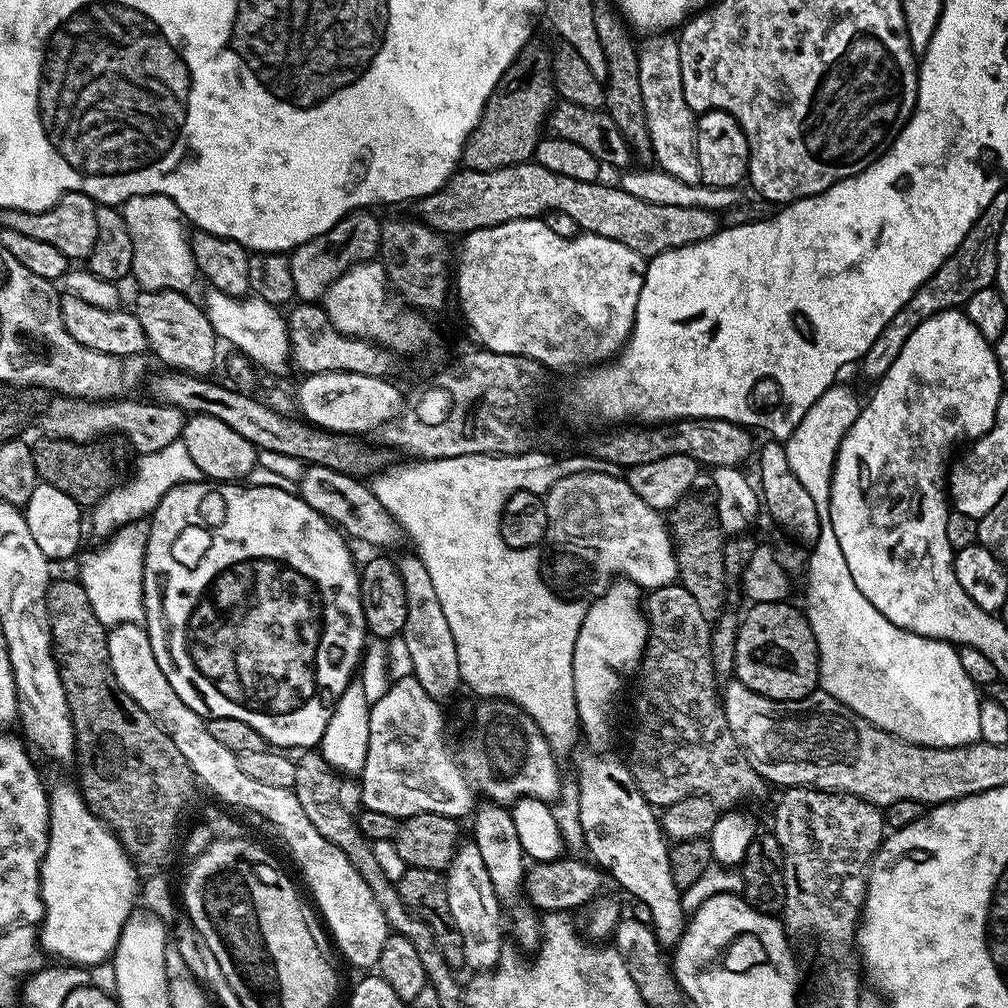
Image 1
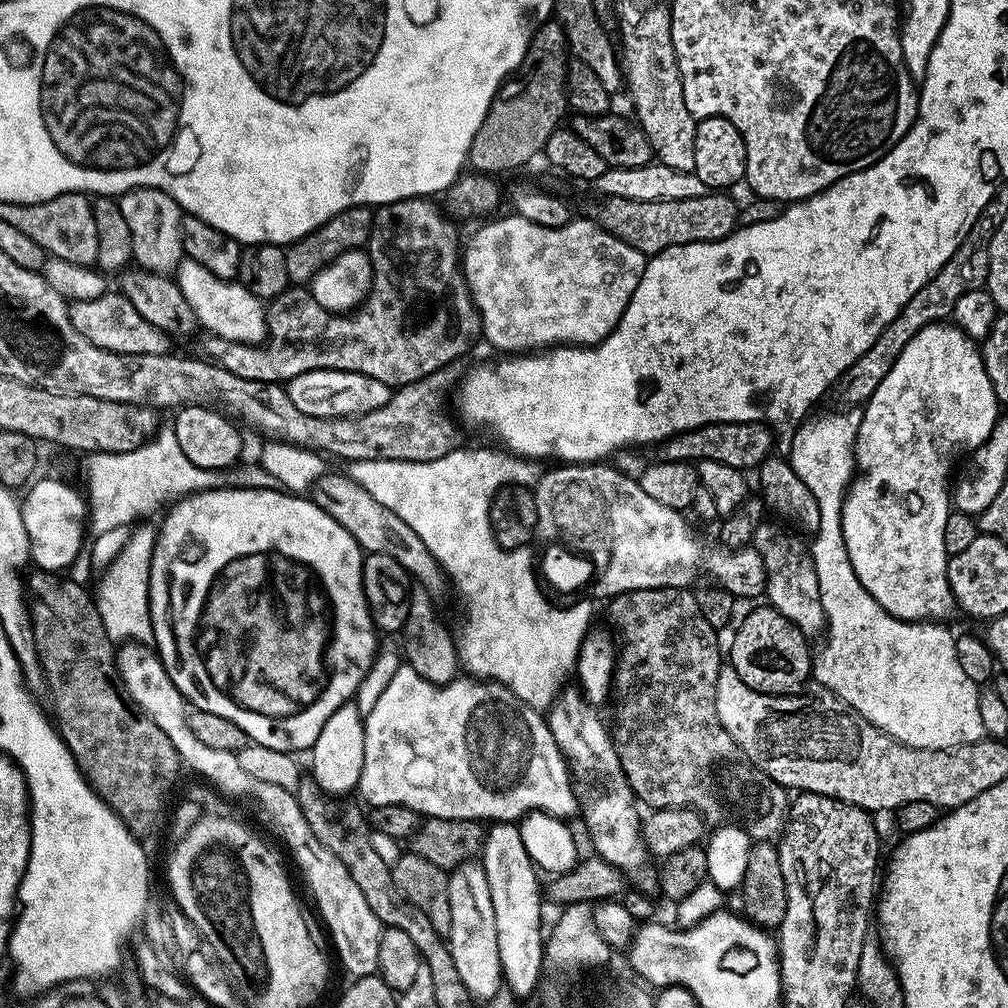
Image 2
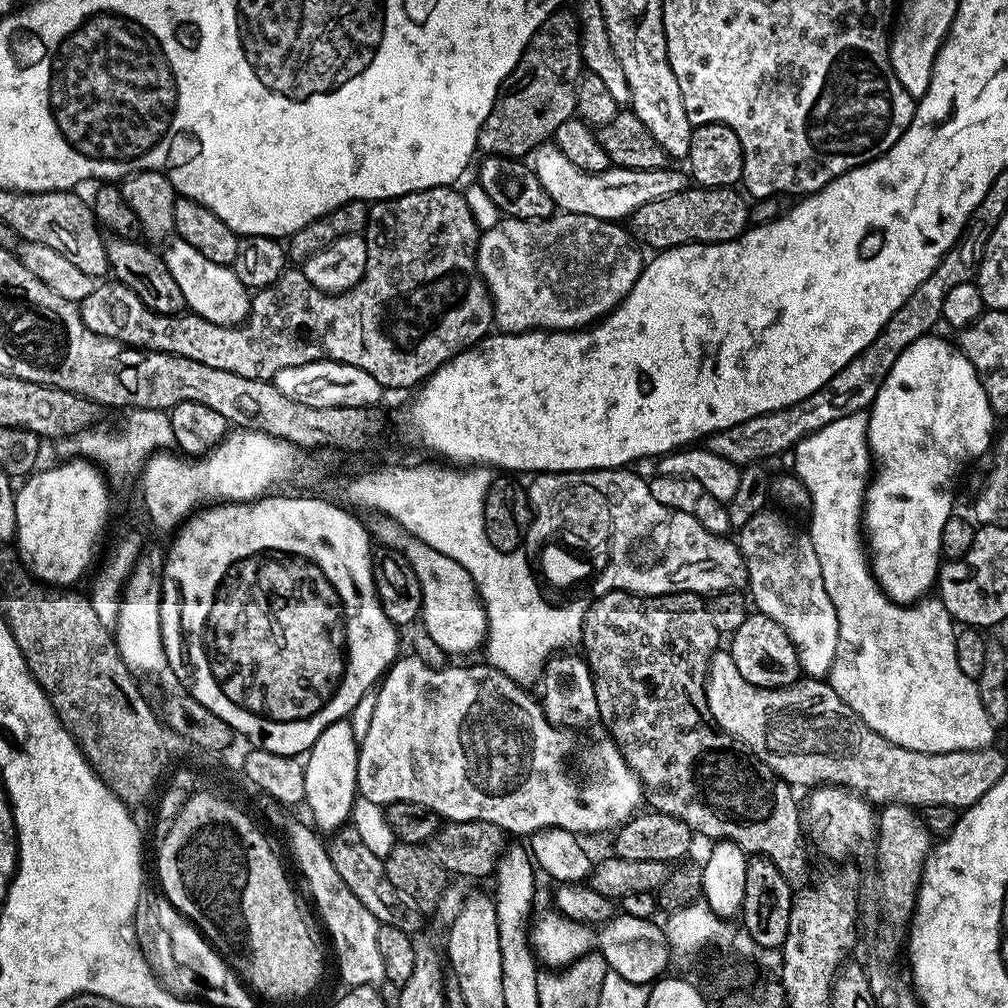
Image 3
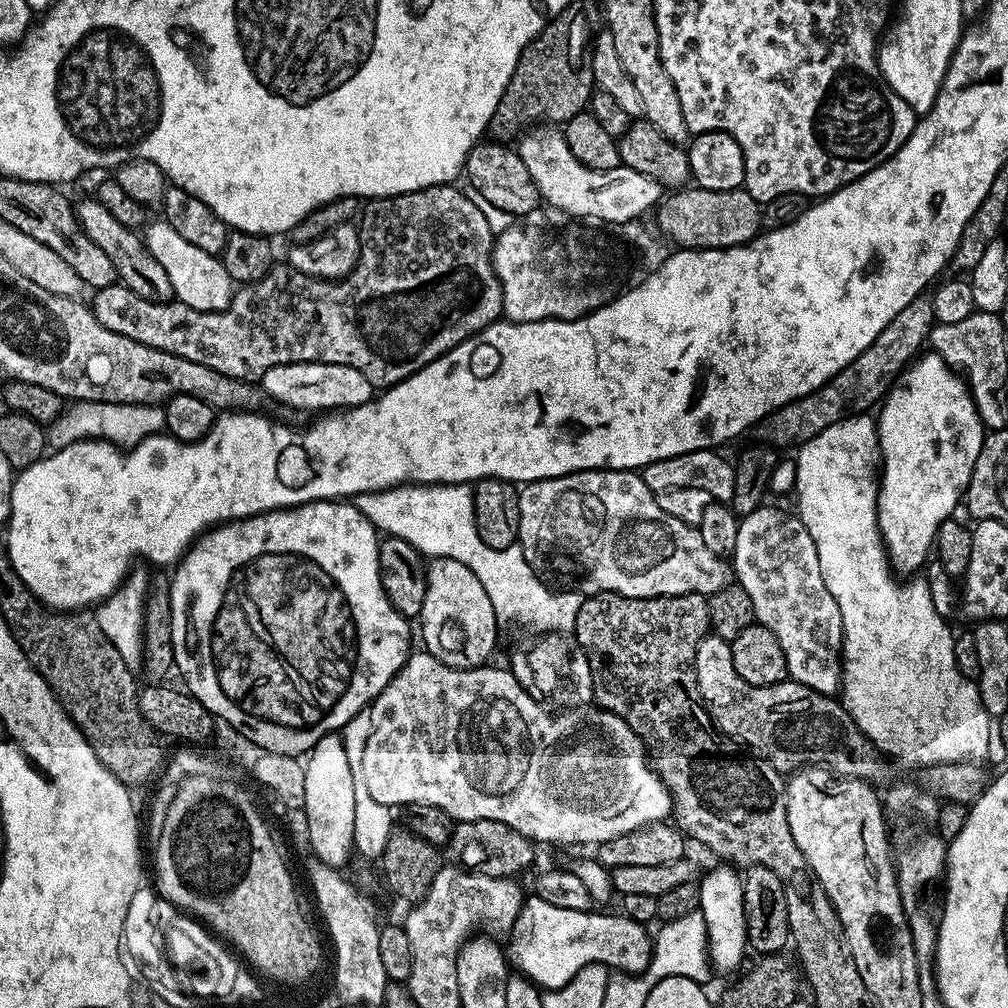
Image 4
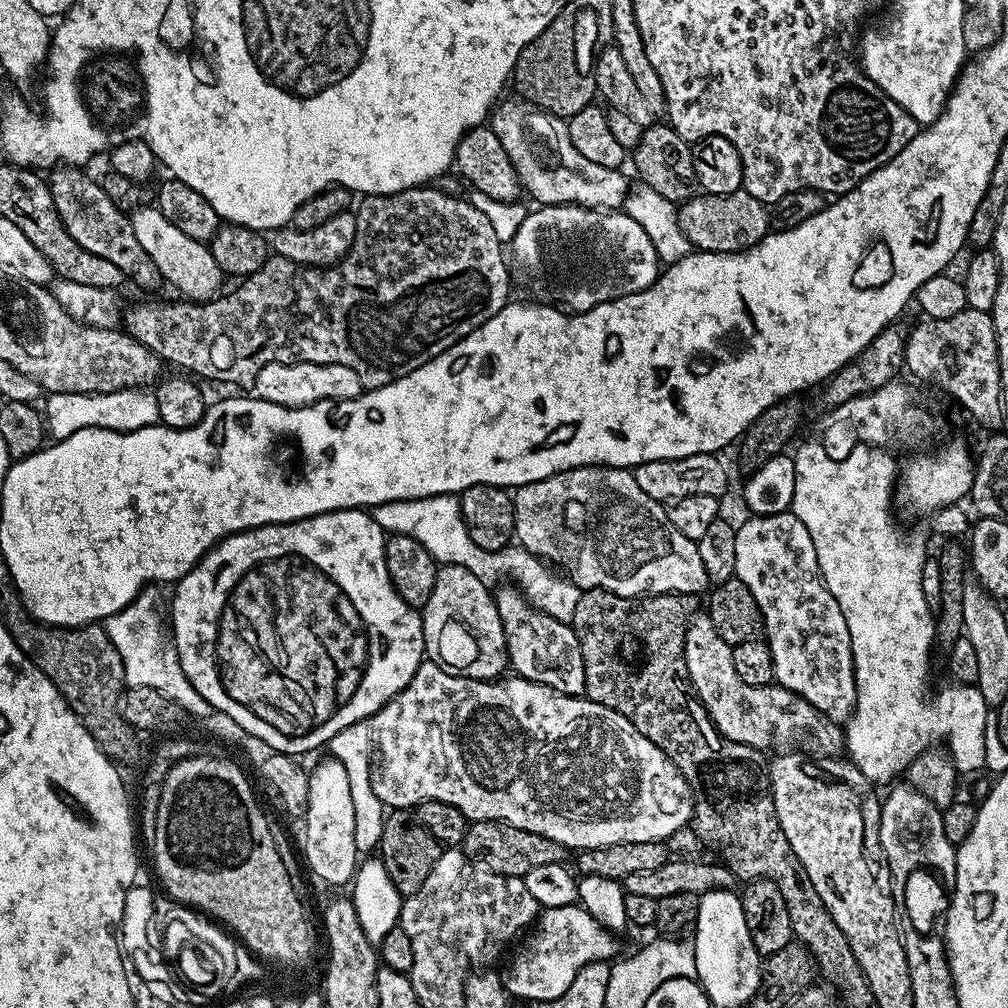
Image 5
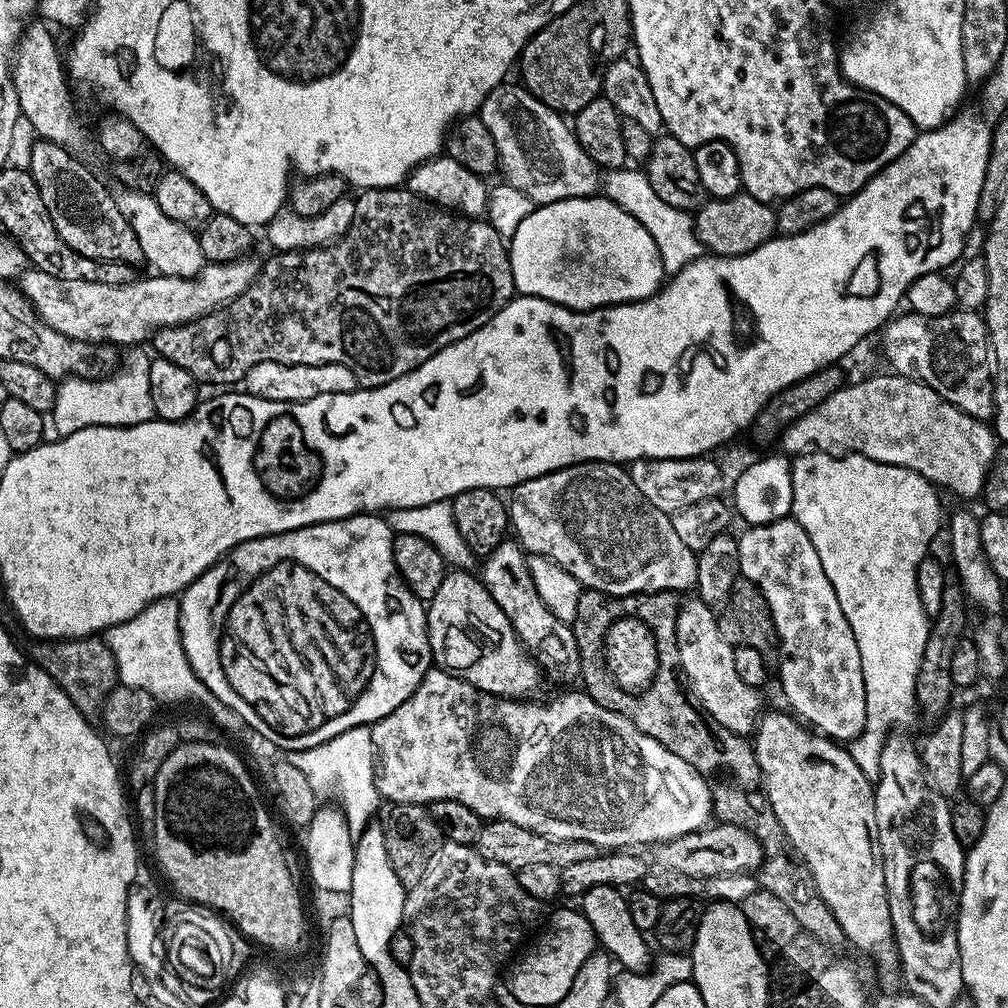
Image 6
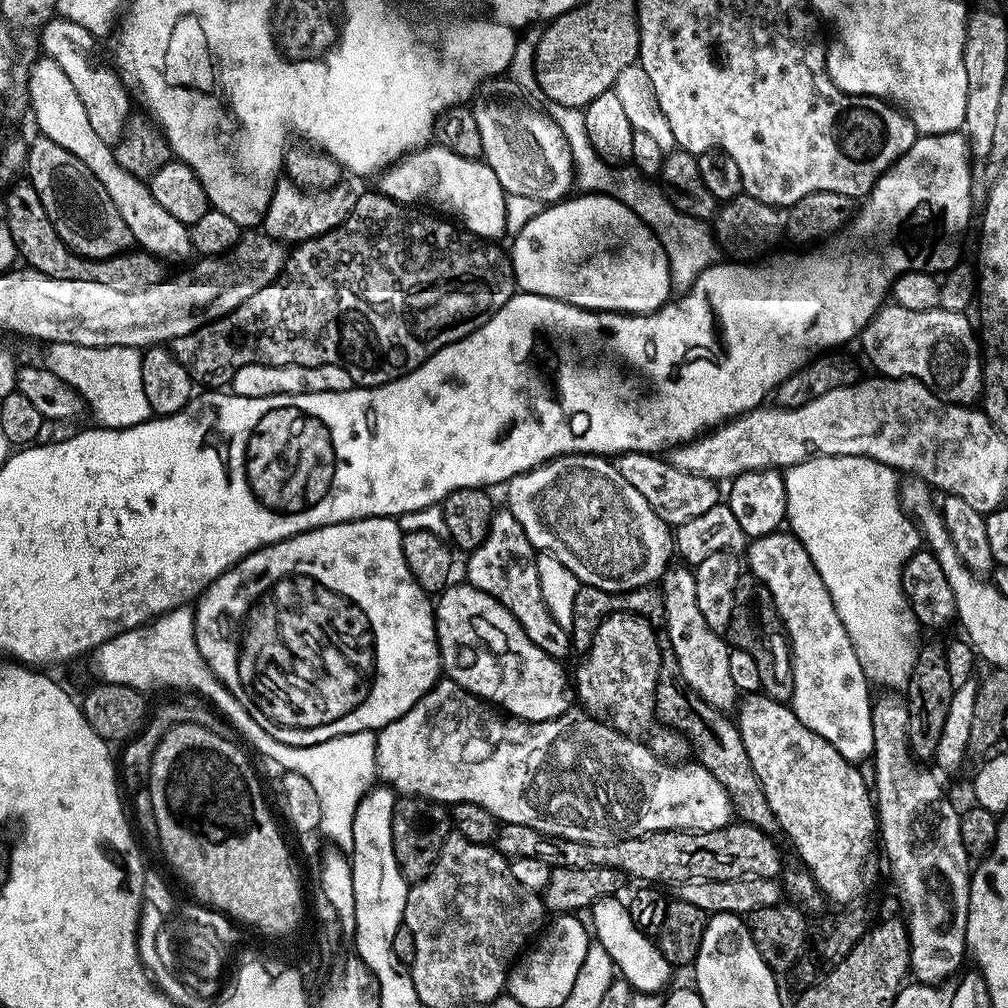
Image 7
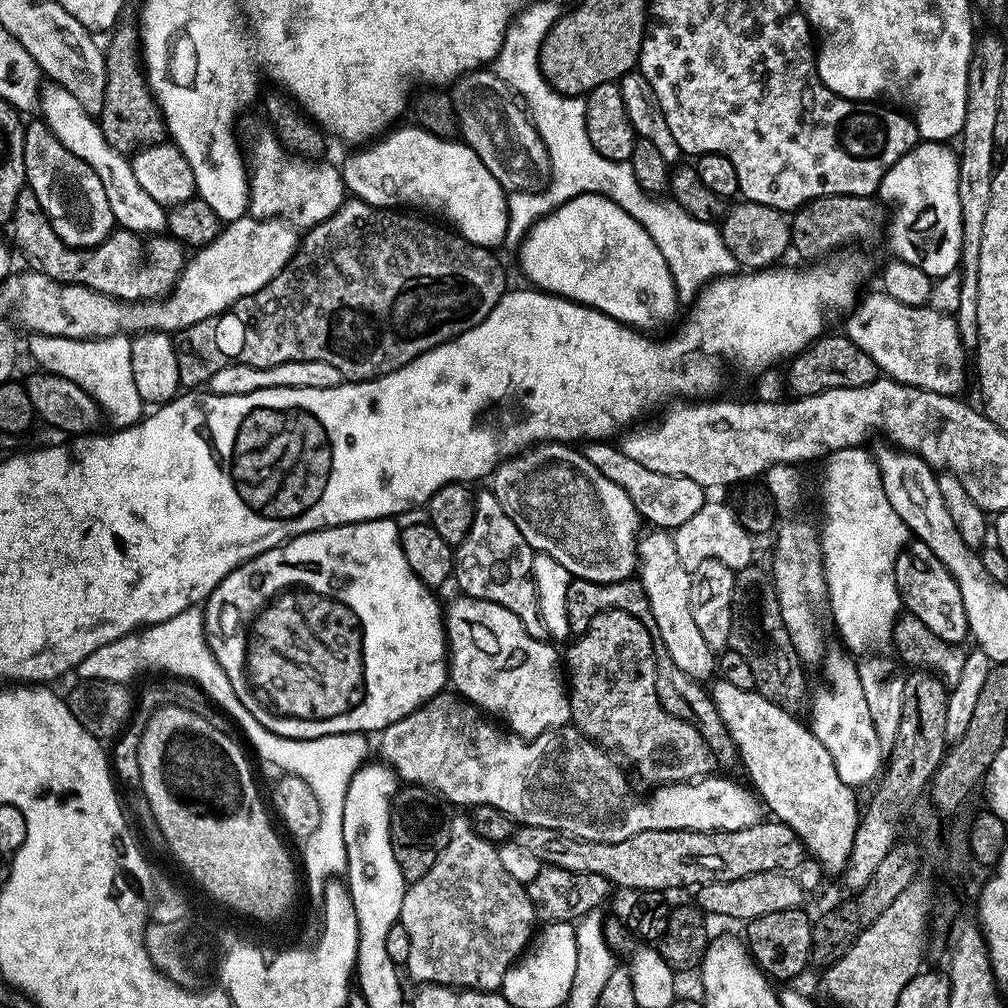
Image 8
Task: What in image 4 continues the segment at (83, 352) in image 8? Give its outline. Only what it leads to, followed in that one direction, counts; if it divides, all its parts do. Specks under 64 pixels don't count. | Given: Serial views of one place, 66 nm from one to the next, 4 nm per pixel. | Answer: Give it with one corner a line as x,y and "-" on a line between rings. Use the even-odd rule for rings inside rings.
97,400
72,402
52,421
46,432
49,449
65,448
79,440
107,440
117,446
141,444
147,436
165,431
164,409
155,404
107,404

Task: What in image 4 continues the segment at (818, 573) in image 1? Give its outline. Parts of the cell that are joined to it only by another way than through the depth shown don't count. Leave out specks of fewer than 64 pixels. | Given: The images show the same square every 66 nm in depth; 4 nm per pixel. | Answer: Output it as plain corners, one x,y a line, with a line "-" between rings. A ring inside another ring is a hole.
852,414
836,424
822,430
814,438
799,445
795,453
796,461
796,485
794,495
800,499
798,515
800,521
806,526
810,538
814,538
814,546
818,550
818,566
822,566
822,578
826,582
826,590
834,594
838,602
838,610
842,614
842,626
844,627
844,651
842,653
842,703
852,716
856,729
866,739
880,749
885,757
893,756
904,764
953,764
963,760
987,761
988,747
994,744
994,720
982,706
982,698
976,689
975,680
967,680
960,673
956,664
956,641
954,632
948,629
948,624
943,620
941,609
936,608
934,599
931,598
931,590
924,578
908,578
905,584
899,584
895,580
893,569
888,562
888,551
884,548
884,540
880,537
880,527
876,517
876,493
878,491
878,469
881,467
880,438
876,434
877,421
871,420
868,414

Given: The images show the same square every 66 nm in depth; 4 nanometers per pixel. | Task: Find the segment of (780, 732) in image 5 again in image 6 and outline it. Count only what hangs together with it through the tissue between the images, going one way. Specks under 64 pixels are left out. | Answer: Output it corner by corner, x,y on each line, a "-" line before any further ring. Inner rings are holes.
693,598
681,603
676,614
676,641
680,671
687,687
692,689
692,695
717,724
747,737
753,731
754,722
759,721
762,715
761,693
738,678
738,670
734,670
733,645
722,638
722,630
718,630
717,613
709,608
706,601

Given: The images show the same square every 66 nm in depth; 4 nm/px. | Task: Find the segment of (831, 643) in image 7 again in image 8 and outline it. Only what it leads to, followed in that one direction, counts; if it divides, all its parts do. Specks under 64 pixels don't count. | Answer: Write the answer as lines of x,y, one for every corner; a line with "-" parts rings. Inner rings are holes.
829,651
823,658
822,669
824,668
824,676
828,679
828,688
822,689
812,700
810,727
818,742
830,750
838,778
842,778
842,782
850,787
859,789
860,784
871,785
881,775
882,749
878,734
874,734
874,722
870,722
866,694
862,694
862,678
858,678
857,661
847,651
839,651

